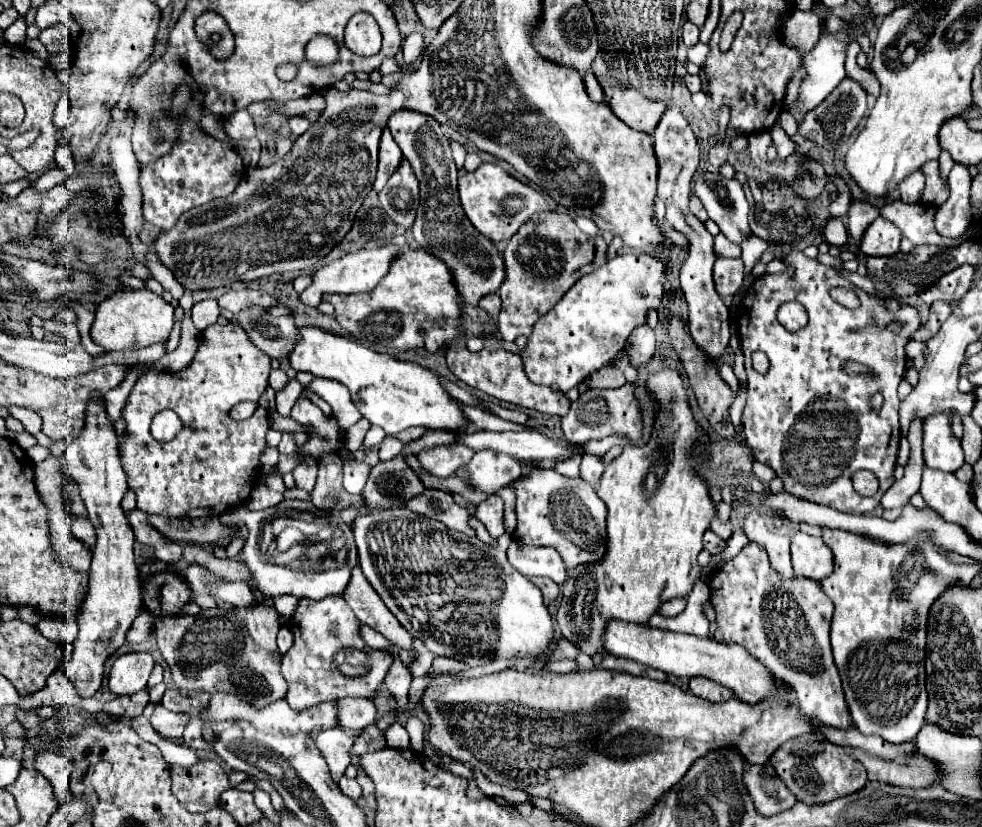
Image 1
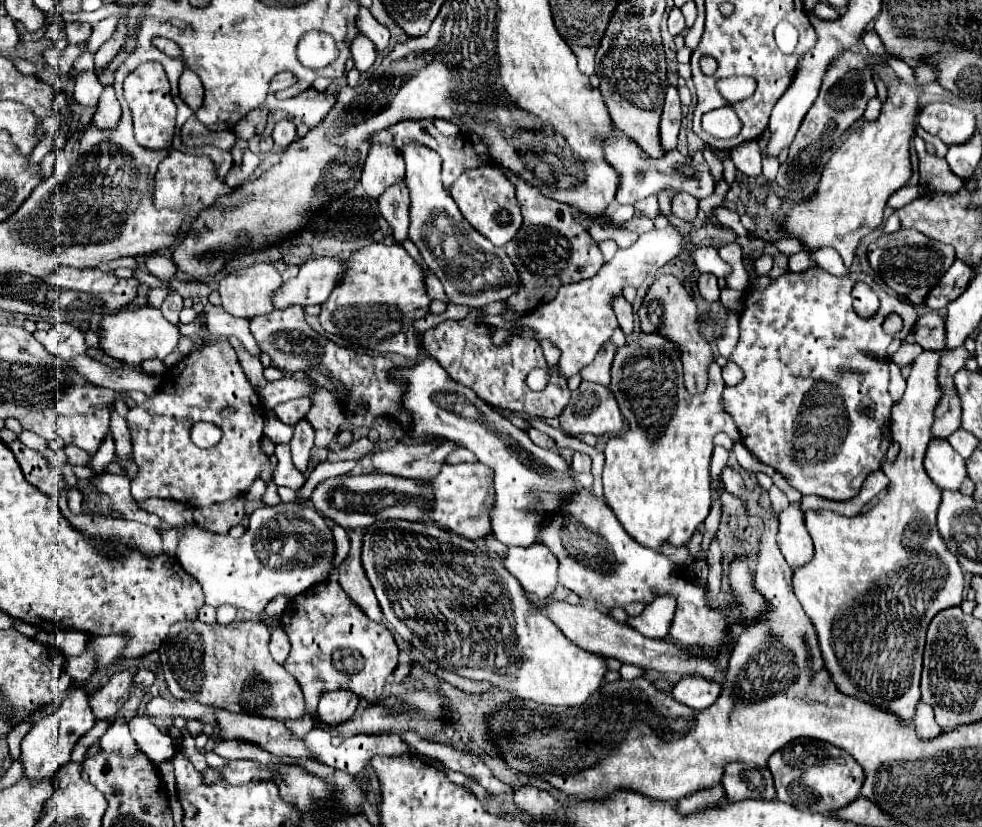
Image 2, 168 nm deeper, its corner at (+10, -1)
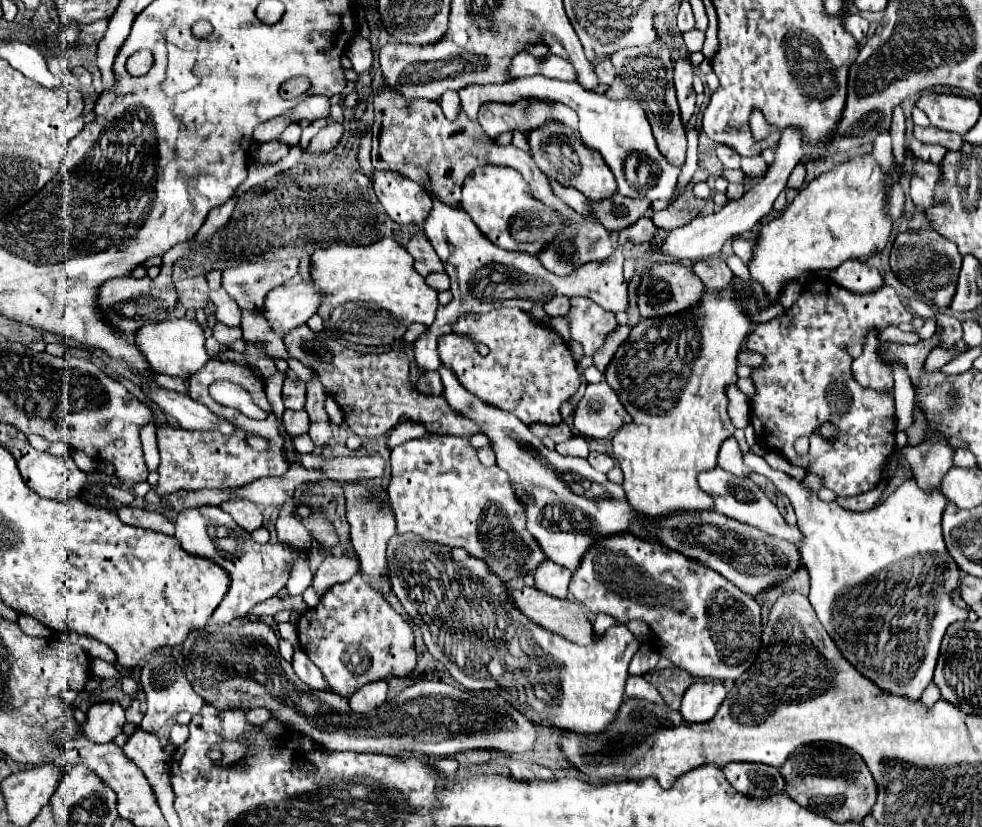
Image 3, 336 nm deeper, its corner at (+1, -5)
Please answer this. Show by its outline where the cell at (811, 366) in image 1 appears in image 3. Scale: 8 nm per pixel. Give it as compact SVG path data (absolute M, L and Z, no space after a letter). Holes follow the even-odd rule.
M829 276L809 280L807 288L789 310L765 324L753 326L751 336L745 340L747 352L763 356L763 364L751 370L755 394L749 398L749 418L757 432L759 444L767 450L779 452L793 466L801 466L809 474L819 476L821 484L833 490L837 496L857 496L877 486L883 478L885 464L895 450L895 400L893 392L883 394L881 390L867 390L855 382L851 374L853 358L847 354L847 346L849 342L863 344L871 330L881 332L889 326L911 324L911 320L913 314L909 312L907 304L887 284L871 294L851 294L851 290L843 290L843 286L831 282ZM827 422L837 430L833 438L819 436L819 428ZM797 436L809 436L811 440L809 454L803 458L799 458L793 450Z

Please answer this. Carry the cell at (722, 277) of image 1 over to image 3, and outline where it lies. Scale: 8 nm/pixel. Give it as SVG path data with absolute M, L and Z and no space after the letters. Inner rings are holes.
M723 258L699 260L699 262L695 262L693 272L701 278L701 282L707 286L707 290L715 290L715 294L719 290L725 290L733 280L733 272L727 268Z

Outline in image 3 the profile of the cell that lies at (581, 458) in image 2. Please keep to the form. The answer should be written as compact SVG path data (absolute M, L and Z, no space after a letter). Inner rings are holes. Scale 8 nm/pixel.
M589 452L587 460L589 460L589 464L591 464L595 470L605 472L605 474L615 466L615 460L613 460L611 456L603 454L603 452Z

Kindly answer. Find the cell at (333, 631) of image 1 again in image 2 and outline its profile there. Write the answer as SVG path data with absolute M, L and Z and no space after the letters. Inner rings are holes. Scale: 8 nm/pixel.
M334 578L320 582L318 586L312 586L310 590L294 596L282 614L280 626L288 634L290 644L292 644L292 652L290 652L284 668L290 670L290 674L298 680L298 684L302 686L306 704L308 704L306 718L300 718L294 722L284 722L284 726L288 726L294 736L306 736L312 730L310 712L316 710L322 694L332 692L332 690L354 690L354 694L358 694L360 698L376 702L382 694L386 678L398 668L398 646L396 646L392 632L382 622L370 620L362 612L362 608L354 600L350 600L350 596L342 590L338 580L334 580Z

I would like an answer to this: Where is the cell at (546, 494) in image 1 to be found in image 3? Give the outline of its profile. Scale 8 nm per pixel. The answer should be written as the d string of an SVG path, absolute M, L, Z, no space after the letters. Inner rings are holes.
M631 532L597 540L591 550L583 554L579 570L573 572L569 592L593 614L609 614L623 624L635 618L645 620L651 626L653 638L657 640L655 646L659 654L699 678L739 678L755 662L761 646L761 610L751 596L741 592L737 586L701 562L689 560L679 552L663 548L661 544L645 542Z

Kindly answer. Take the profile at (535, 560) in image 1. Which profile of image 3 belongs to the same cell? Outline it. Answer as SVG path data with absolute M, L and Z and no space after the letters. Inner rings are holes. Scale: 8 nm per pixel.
M545 560L543 564L537 566L533 576L535 576L535 588L537 590L541 590L545 594L553 594L555 598L567 596L571 570L567 570L565 566L559 566L551 560Z

